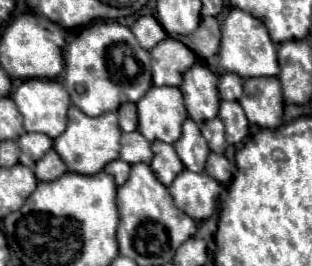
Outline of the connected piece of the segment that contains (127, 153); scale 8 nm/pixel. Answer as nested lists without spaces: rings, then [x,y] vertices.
[[[138,131],[122,135],[122,149],[120,159],[134,165],[134,163],[150,163],[154,157],[150,149],[150,141],[146,141]]]

